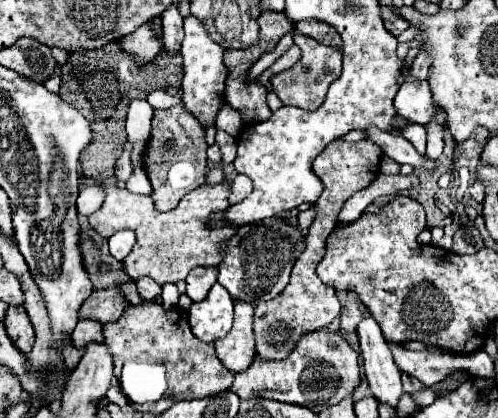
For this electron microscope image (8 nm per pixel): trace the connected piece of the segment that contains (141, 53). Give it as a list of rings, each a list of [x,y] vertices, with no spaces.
[[[150,21],[140,25],[134,33],[122,37],[120,47],[124,49],[124,53],[132,55],[138,65],[152,63],[158,57],[158,53],[162,51],[162,43],[160,43],[158,35],[154,33]]]

